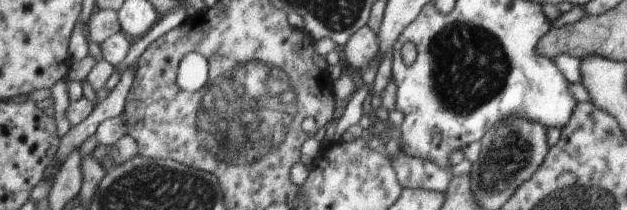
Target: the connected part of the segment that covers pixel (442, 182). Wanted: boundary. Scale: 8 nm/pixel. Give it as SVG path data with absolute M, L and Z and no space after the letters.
M399 151L392 161L398 183L401 188L414 187L446 194L452 181L449 169L441 168L437 163L411 158Z

